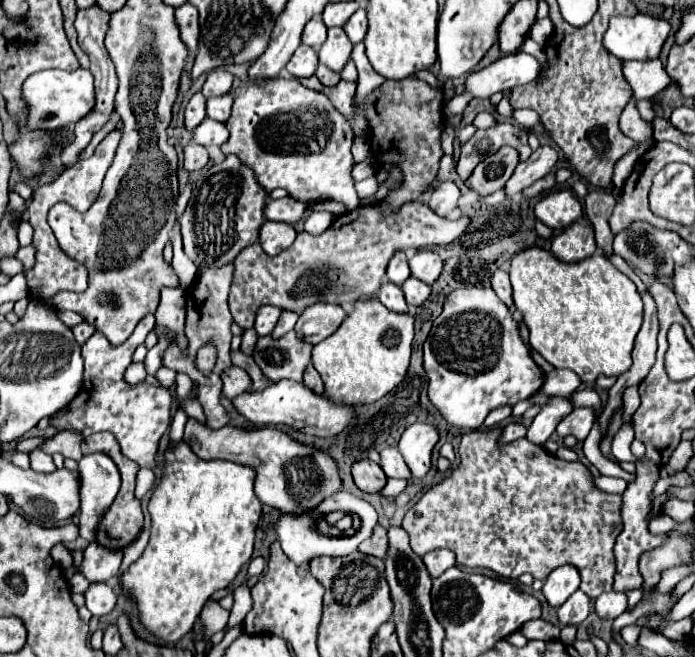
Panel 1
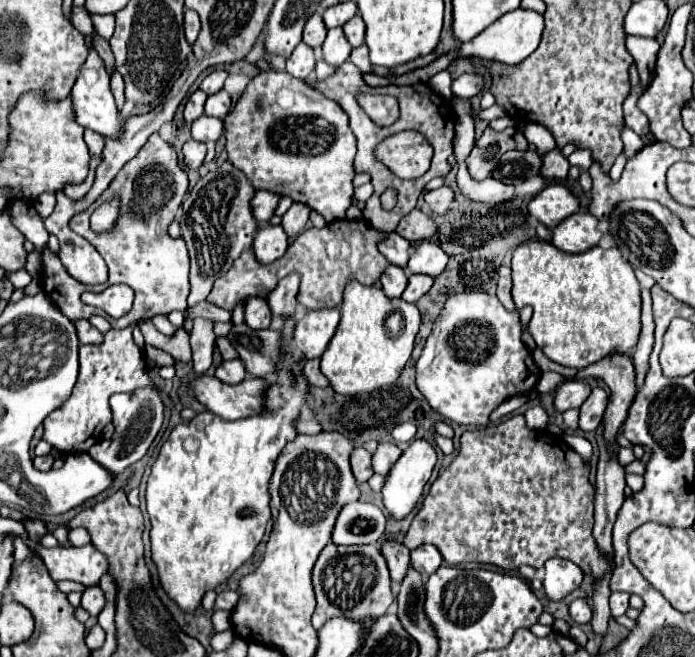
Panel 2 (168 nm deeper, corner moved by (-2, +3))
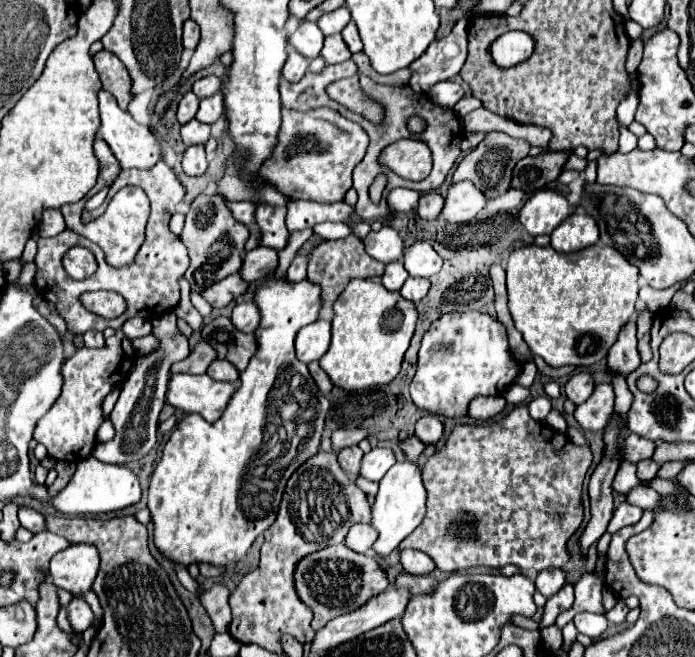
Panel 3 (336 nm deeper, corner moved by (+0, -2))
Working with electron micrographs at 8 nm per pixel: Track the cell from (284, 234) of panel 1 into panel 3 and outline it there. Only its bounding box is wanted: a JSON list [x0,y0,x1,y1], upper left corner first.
[239,246,279,282]

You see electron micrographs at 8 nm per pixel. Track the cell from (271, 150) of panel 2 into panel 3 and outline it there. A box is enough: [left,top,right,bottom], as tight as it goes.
[255,108,369,204]

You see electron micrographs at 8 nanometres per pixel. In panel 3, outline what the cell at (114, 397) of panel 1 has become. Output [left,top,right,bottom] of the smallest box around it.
[33,330,137,462]

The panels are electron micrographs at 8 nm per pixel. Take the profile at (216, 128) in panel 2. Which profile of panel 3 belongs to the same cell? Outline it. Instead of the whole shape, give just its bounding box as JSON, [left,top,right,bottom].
[181,120,211,146]

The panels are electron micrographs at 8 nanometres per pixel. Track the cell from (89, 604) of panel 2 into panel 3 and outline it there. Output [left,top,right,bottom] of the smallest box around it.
[67,596,95,632]

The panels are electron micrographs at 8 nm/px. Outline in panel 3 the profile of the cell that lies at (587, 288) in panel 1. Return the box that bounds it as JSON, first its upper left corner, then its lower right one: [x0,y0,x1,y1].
[507,214,637,366]

